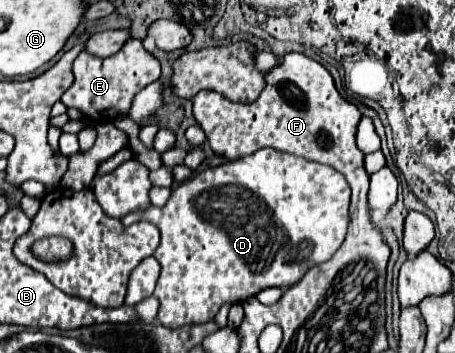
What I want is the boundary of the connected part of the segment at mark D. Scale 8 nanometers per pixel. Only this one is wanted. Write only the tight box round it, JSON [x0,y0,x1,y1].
[126,148,350,328]

